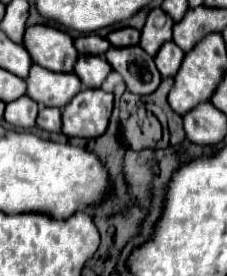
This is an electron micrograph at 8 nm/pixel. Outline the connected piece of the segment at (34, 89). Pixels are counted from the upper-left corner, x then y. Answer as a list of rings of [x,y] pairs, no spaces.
[[[37,64],[31,66],[31,74],[25,82],[27,96],[39,106],[63,108],[81,90],[81,82],[73,72],[53,72]]]

